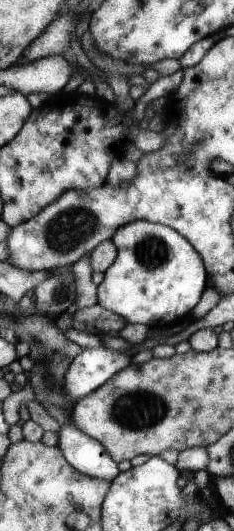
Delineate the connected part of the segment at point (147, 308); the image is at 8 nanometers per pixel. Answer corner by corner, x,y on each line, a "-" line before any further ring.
134,221
121,226
112,239
119,253
116,262
105,272
103,281
97,286
99,303
123,316
129,323
140,323
149,328
166,328
189,318
189,312
202,300
210,277
198,249
176,229
150,221

